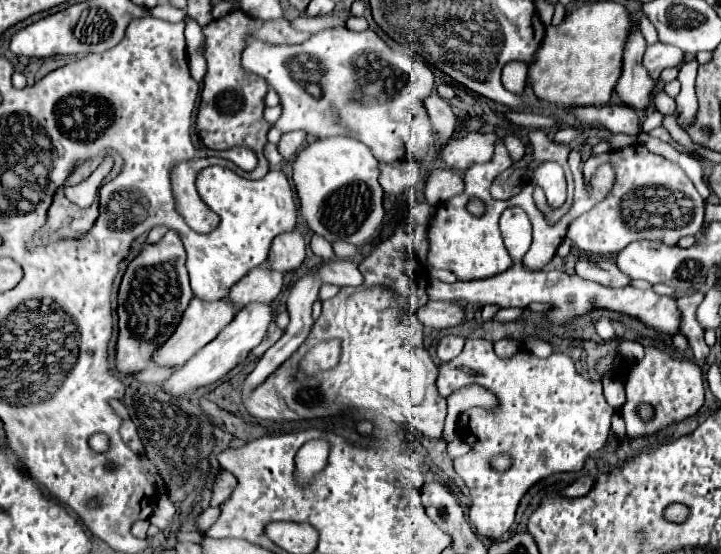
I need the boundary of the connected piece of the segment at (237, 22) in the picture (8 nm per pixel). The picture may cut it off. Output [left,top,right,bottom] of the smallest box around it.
[197,10,311,180]

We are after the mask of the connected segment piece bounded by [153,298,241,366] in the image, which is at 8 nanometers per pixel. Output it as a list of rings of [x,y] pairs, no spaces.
[[[193,298],[189,308],[185,310],[181,324],[177,326],[177,330],[173,332],[173,336],[159,348],[159,352],[153,356],[153,362],[157,366],[181,366],[185,364],[189,358],[193,358],[205,344],[209,344],[213,338],[217,338],[217,334],[235,318],[235,314],[239,312],[241,306],[229,302],[229,300],[217,300],[217,302],[205,302],[205,300],[197,300]]]

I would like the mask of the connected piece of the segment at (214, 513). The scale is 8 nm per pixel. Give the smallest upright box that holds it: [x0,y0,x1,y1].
[197,506,221,532]

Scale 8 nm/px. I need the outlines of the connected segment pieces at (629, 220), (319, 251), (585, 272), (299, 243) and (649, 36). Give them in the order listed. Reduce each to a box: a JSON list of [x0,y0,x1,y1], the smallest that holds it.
[[567,144,705,254],[311,234,335,262],[575,260,631,288],[269,228,305,274],[641,14,657,45]]

